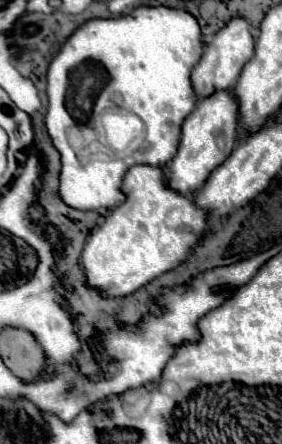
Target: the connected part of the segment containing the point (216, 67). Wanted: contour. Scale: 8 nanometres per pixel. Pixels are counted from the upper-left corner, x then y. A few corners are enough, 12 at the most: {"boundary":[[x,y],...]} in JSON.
{"boundary":[[244,17],[212,37],[192,69],[196,95],[234,87],[254,53]]}

